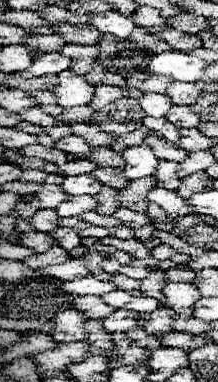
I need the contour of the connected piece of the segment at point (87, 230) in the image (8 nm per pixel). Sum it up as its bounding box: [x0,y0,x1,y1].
[59,218,109,238]

